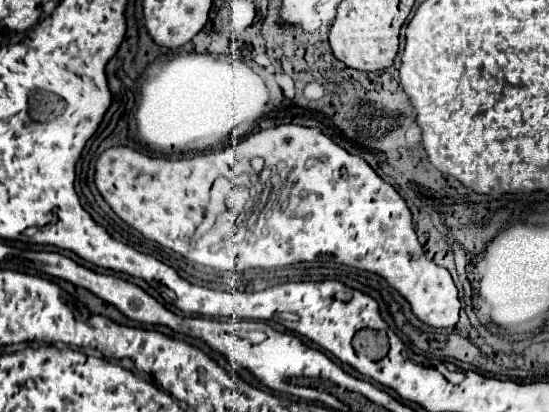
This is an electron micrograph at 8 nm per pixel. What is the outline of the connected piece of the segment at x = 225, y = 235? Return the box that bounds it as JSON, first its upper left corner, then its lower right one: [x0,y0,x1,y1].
[95,123,461,329]

